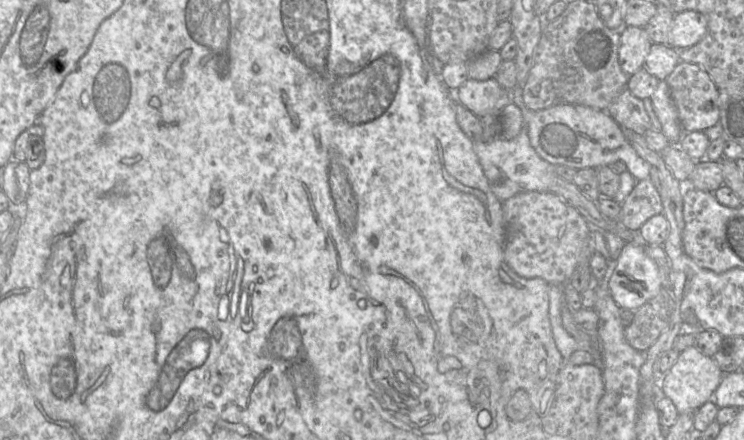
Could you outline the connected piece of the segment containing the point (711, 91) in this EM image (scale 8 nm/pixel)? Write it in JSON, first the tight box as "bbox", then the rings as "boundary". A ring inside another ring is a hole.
{"bbox":[665,61,719,133],"boundary":[[[680,61],[665,80],[685,133],[704,131],[719,122],[719,91],[704,69],[694,63]]]}

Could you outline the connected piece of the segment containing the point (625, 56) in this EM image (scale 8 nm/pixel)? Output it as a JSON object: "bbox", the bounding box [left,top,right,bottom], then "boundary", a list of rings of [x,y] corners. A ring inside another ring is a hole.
{"bbox":[619,26,653,76],"boundary":[[[627,26],[620,34],[619,65],[628,76],[645,65],[653,42],[645,28]]]}

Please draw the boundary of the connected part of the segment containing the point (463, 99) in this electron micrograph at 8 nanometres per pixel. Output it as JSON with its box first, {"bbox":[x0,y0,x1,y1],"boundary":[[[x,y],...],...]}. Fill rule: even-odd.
{"bbox":[453,77,512,118],"boundary":[[[494,77],[485,81],[467,79],[453,93],[453,99],[478,118],[485,115],[499,116],[502,109],[512,103],[511,92],[501,87]]]}

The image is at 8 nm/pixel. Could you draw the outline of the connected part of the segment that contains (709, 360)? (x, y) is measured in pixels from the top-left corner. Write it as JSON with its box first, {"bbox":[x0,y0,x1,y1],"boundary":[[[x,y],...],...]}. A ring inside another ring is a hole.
{"bbox":[660,346,723,414],"boundary":[[[691,346],[682,351],[673,366],[662,375],[660,379],[661,394],[673,402],[679,414],[696,411],[704,403],[713,399],[723,375],[713,357],[708,357],[701,353],[696,346]]]}

